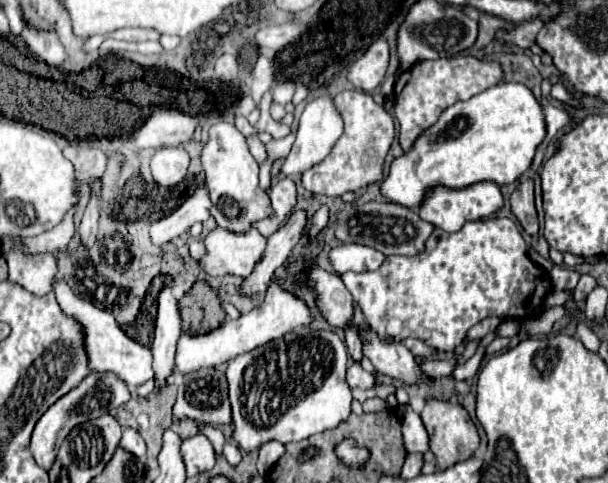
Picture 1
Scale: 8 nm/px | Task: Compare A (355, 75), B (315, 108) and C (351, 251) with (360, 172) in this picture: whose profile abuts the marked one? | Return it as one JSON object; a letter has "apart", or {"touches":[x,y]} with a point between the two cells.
{"A":{"touches":[361,90]},"B":{"touches":[340,115]},"C":"apart"}

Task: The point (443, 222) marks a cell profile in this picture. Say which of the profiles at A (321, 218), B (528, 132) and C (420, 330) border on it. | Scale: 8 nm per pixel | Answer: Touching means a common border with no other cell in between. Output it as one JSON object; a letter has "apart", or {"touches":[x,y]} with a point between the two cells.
{"A":"apart","B":{"touches":[456,187]},"C":{"touches":[463,225]}}

